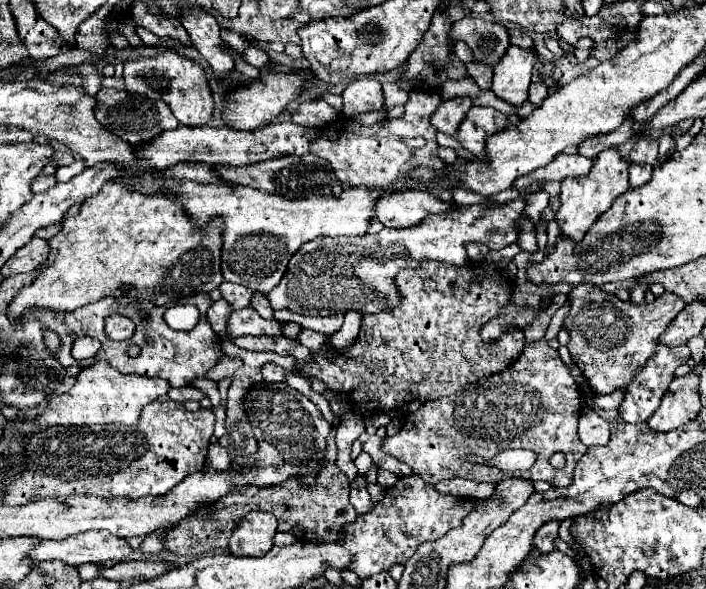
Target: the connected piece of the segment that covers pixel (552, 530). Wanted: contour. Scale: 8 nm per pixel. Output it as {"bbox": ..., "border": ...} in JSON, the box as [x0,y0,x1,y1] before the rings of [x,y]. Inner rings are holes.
{"bbox":[532,521,560,553],"border":[[[548,521],[546,525],[542,525],[542,527],[538,529],[538,533],[534,535],[534,543],[532,543],[532,545],[534,545],[538,551],[544,551],[544,553],[552,551],[552,549],[554,549],[554,539],[558,537],[558,527],[560,527],[558,521]]]}

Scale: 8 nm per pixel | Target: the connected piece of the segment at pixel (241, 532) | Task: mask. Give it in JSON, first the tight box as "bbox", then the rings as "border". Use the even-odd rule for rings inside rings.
{"bbox":[230,511,276,557],"border":[[[254,511],[252,521],[238,521],[238,529],[234,529],[230,537],[230,553],[246,555],[246,557],[264,557],[272,547],[272,539],[276,535],[276,517],[272,513]]]}

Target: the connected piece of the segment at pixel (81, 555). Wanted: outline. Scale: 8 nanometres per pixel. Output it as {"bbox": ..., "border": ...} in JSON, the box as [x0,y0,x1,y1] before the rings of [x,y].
{"bbox":[30,531,132,565],"border":[[[86,531],[72,535],[62,541],[42,541],[30,553],[36,561],[60,559],[68,565],[84,565],[84,563],[102,563],[102,561],[122,561],[132,553],[132,547],[126,539],[114,537],[106,531]]]}

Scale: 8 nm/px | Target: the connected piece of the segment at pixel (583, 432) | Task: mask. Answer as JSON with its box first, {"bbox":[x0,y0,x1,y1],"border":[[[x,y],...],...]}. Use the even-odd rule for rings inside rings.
{"bbox":[578,409,610,445],"border":[[[592,409],[584,411],[578,425],[578,435],[584,445],[606,445],[610,439],[608,421],[604,421],[600,415],[596,415]]]}

